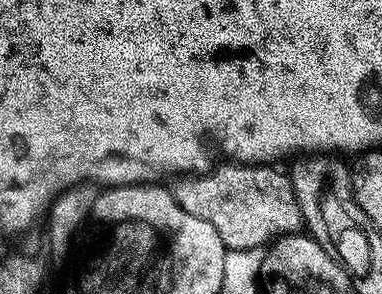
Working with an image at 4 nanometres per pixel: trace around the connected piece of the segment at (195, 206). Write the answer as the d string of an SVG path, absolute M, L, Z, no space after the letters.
M223 163L213 170L179 179L173 185L174 201L188 214L204 218L220 234L227 250L262 248L279 236L293 236L304 224L302 210L289 175L274 166Z

